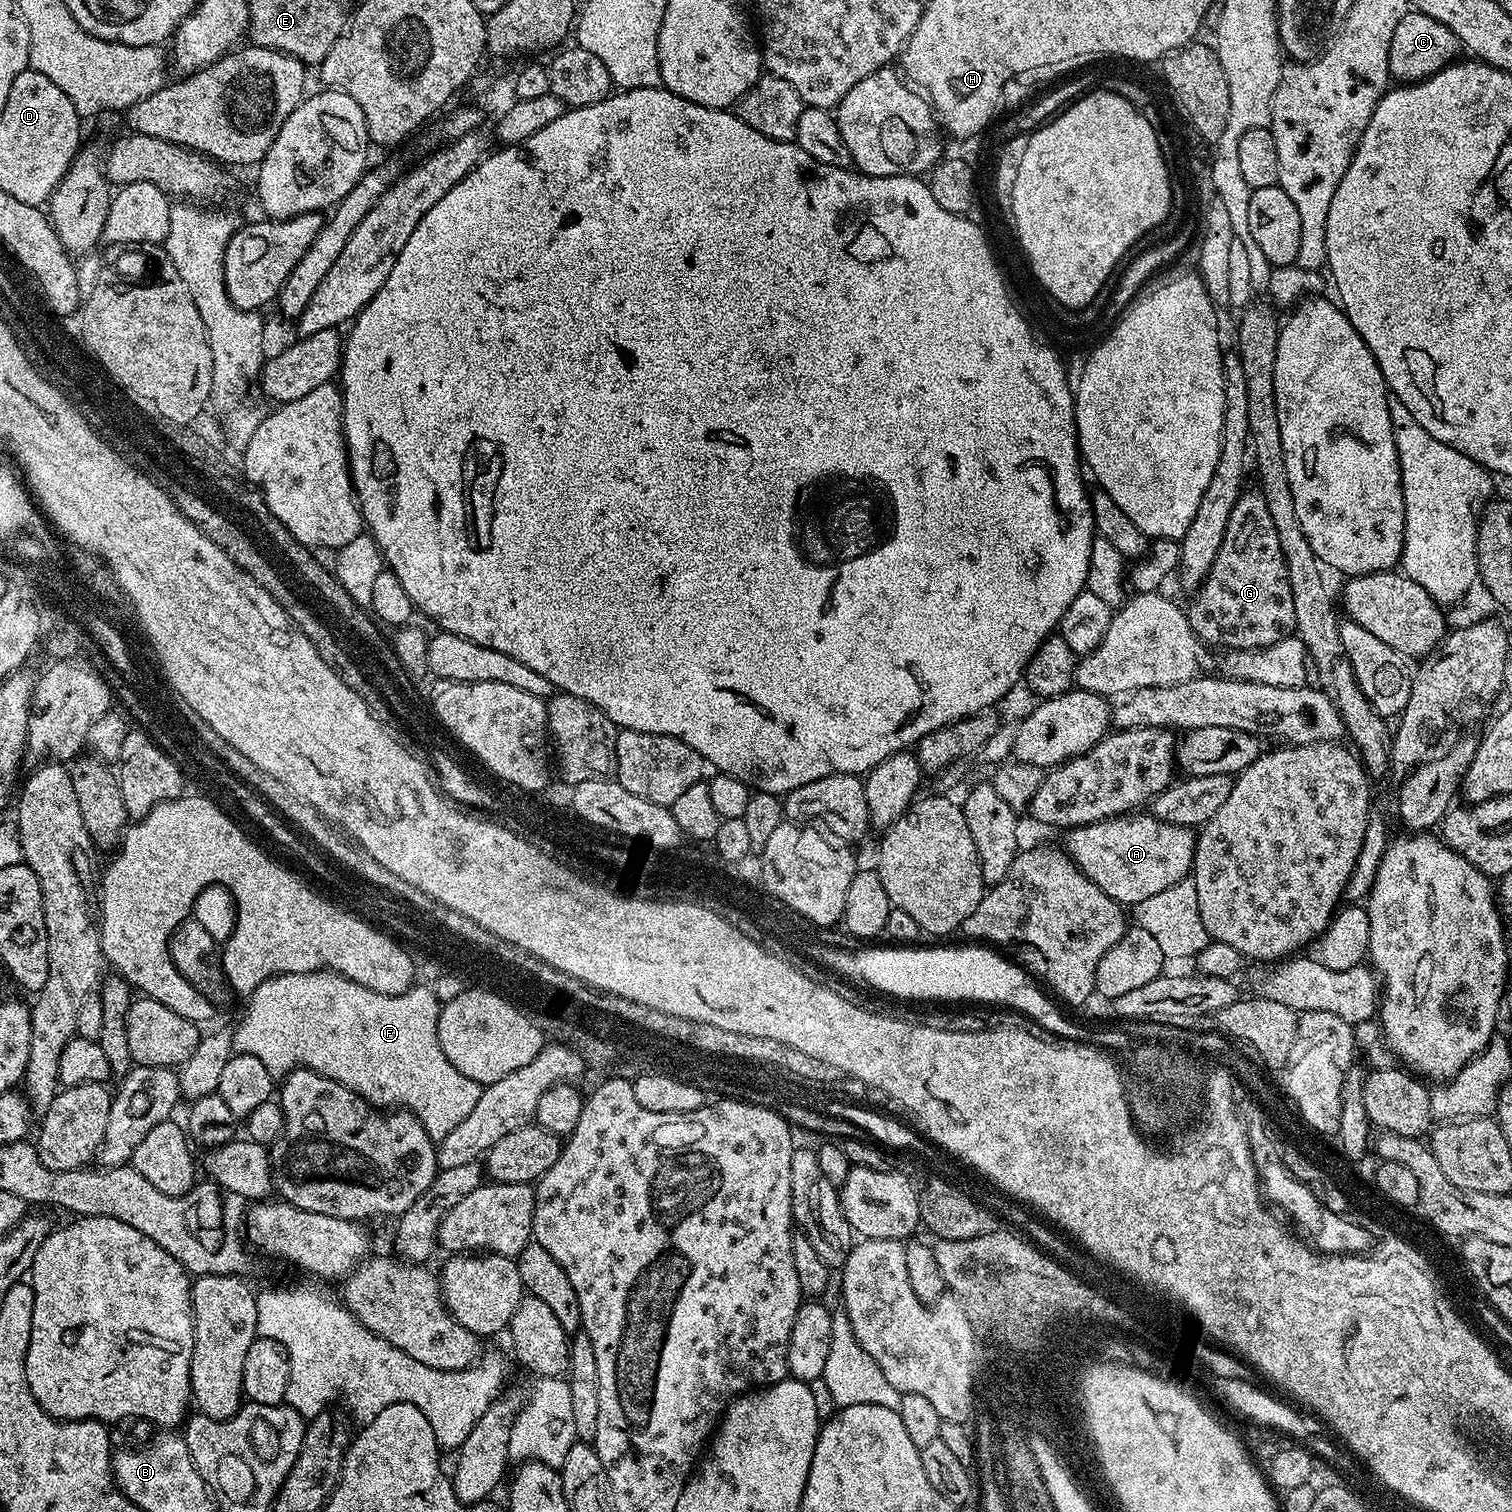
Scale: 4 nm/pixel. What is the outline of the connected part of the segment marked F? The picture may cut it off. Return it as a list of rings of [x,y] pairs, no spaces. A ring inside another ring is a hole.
[[[327,970],[322,972],[285,972],[283,976],[271,976],[269,980],[258,985],[252,991],[251,996],[247,997],[246,1004],[248,1004],[248,1009],[245,1010],[240,1025],[232,1032],[233,1049],[242,1054],[254,1054],[254,1058],[261,1060],[262,1066],[266,1066],[266,1070],[270,1070],[273,1077],[283,1078],[289,1072],[293,1072],[295,1068],[309,1068],[342,1086],[346,1086],[352,1092],[357,1092],[363,1100],[368,1100],[381,1110],[413,1112],[418,1118],[418,1122],[422,1122],[426,1134],[430,1134],[430,1138],[437,1142],[446,1138],[446,1134],[450,1134],[450,1130],[454,1130],[454,1126],[458,1126],[466,1118],[466,1114],[470,1114],[470,1110],[474,1110],[474,1106],[478,1106],[482,1085],[474,1082],[474,1078],[466,1078],[466,1074],[454,1070],[454,1066],[450,1064],[450,1058],[446,1058],[446,1054],[442,1052],[442,1046],[438,1042],[438,1018],[442,1003],[435,996],[431,987],[413,986],[402,994],[391,996],[390,994],[378,994],[350,978],[341,976],[339,972]]]

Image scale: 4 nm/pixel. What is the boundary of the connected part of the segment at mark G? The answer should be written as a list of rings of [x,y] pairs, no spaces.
[[[1241,492],[1234,510],[1230,510],[1230,522],[1226,522],[1226,538],[1222,538],[1222,546],[1218,546],[1218,554],[1214,554],[1214,566],[1210,566],[1206,578],[1191,600],[1192,605],[1186,608],[1188,621],[1196,637],[1204,641],[1205,645],[1217,644],[1220,650],[1264,648],[1293,635],[1296,627],[1294,594],[1290,594],[1282,542],[1278,542],[1278,530],[1274,528],[1274,518],[1270,518],[1270,506],[1266,504],[1263,492]]]

